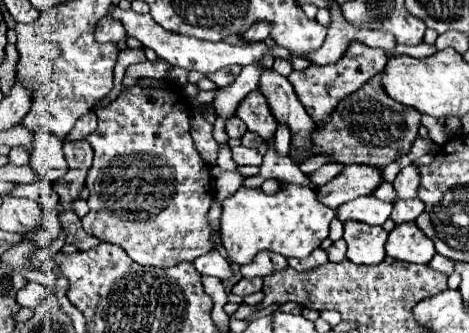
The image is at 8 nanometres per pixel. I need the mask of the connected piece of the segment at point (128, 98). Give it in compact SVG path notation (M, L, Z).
M136 82L130 88L122 88L118 98L110 104L96 108L96 116L98 128L88 136L88 142L94 148L94 164L86 178L86 188L90 190L90 214L82 218L82 228L90 236L100 238L100 242L118 244L140 266L166 270L210 252L214 236L214 228L208 222L212 202L210 168L192 142L190 106L180 88L174 84L142 88L140 82Z

